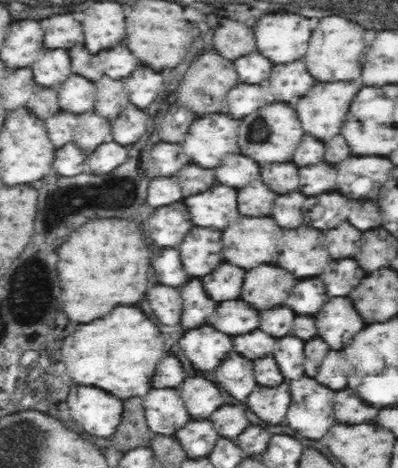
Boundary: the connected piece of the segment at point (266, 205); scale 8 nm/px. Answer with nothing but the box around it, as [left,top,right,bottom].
[238,181,276,217]

